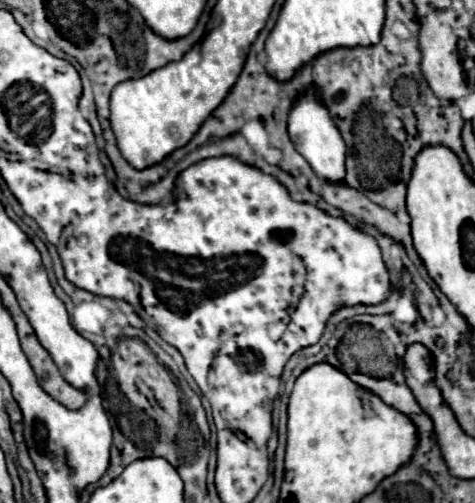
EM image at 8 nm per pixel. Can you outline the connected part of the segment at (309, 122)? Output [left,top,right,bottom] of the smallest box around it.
[289,93,345,181]

